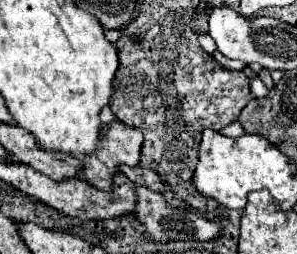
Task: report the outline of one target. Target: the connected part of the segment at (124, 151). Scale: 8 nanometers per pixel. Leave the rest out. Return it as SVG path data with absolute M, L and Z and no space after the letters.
M124 123L106 125L102 129L100 149L82 157L82 177L94 187L110 191L114 185L112 179L120 171L120 165L140 165L142 141L142 133L134 127L126 127Z

